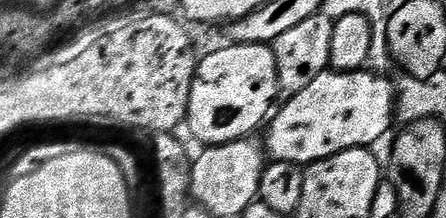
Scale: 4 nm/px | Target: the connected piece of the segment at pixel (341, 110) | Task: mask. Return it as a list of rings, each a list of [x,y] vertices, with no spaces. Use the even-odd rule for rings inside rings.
[[[328,69],[271,116],[267,124],[267,158],[307,165],[346,149],[371,148],[391,129],[397,107],[398,96],[391,78],[368,69]]]

